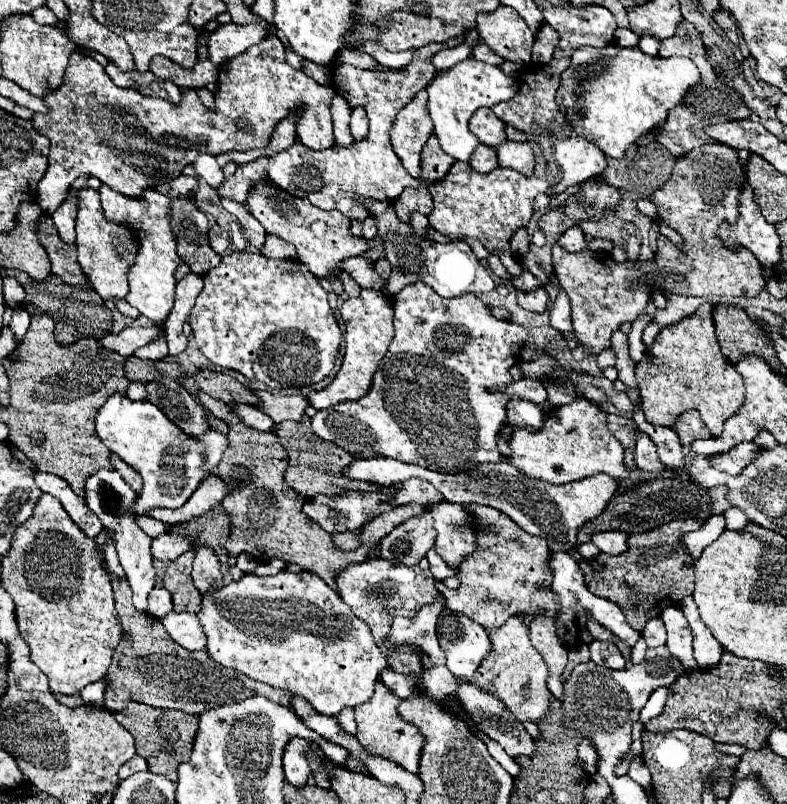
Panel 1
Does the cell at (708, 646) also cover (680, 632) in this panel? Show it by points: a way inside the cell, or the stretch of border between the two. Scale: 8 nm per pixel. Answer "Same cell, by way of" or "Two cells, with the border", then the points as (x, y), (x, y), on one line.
Two cells, with the border (679, 606), (680, 609), (684, 612), (684, 615), (688, 620), (690, 629), (692, 630), (693, 654), (694, 659), (697, 663), (697, 668)

